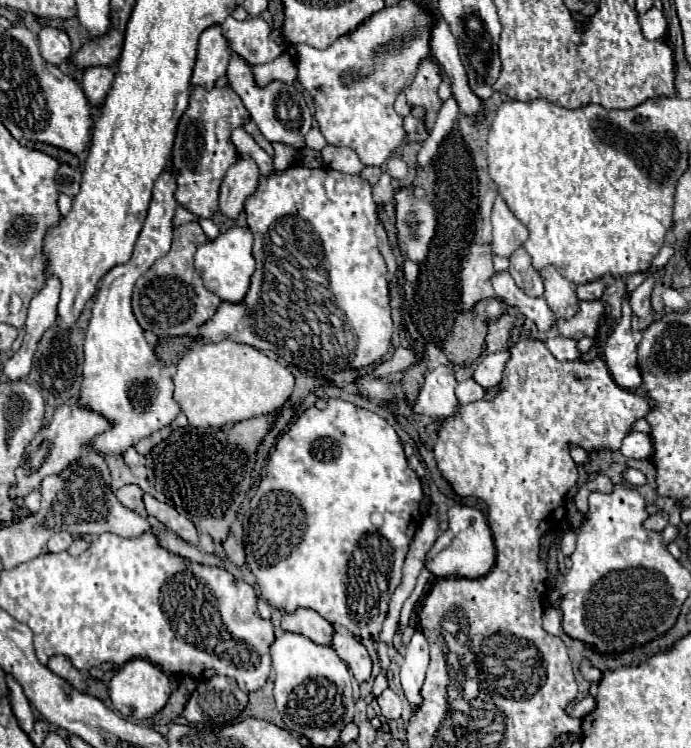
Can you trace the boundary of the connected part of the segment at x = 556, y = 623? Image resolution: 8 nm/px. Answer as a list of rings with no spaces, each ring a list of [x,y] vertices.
[[[548,607],[544,611],[544,629],[550,633],[550,635],[560,635],[560,613],[556,607]]]

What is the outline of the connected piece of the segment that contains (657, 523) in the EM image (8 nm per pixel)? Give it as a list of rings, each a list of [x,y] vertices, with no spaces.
[[[658,511],[646,519],[646,529],[652,531],[662,531],[666,525],[668,525],[668,515],[664,511]]]

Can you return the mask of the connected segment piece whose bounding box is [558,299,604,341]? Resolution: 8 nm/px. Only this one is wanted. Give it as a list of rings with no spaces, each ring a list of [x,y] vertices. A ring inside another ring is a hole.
[[[582,301],[580,303],[580,311],[578,315],[574,315],[574,319],[558,319],[558,327],[560,333],[564,337],[570,339],[582,339],[582,337],[594,337],[598,331],[598,323],[602,319],[602,311],[604,311],[604,303],[602,301]]]

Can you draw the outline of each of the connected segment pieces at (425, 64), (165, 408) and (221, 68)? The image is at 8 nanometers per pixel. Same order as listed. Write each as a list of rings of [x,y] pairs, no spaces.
[[[424,59],[418,67],[418,73],[412,81],[410,87],[404,89],[408,105],[416,107],[422,105],[426,109],[426,128],[431,131],[440,109],[440,99],[438,99],[438,87],[442,83],[440,77],[440,67],[438,63]]]
[[[166,167],[164,173],[158,177],[156,185],[154,185],[154,193],[152,193],[152,201],[150,201],[150,209],[148,209],[148,217],[144,221],[144,227],[138,235],[134,253],[130,257],[128,263],[124,265],[116,265],[112,267],[102,279],[100,279],[100,287],[98,293],[94,295],[94,305],[92,305],[92,317],[86,329],[86,339],[84,339],[84,379],[82,379],[82,389],[80,389],[80,403],[86,405],[88,409],[98,411],[100,415],[104,415],[110,423],[112,429],[98,435],[92,443],[92,447],[96,447],[102,455],[122,455],[132,443],[152,435],[154,431],[162,429],[164,425],[170,425],[176,415],[180,413],[178,403],[174,403],[172,399],[172,379],[170,377],[162,377],[160,373],[160,361],[154,355],[152,345],[146,343],[144,339],[144,329],[138,325],[134,313],[132,313],[132,289],[136,279],[146,273],[150,269],[150,265],[160,259],[162,255],[166,255],[170,251],[172,245],[172,231],[174,231],[174,213],[176,213],[176,177],[178,171],[172,167]]]
[[[220,25],[208,27],[198,41],[198,57],[192,73],[192,87],[212,89],[214,83],[226,75],[230,49],[226,39],[222,37]]]

